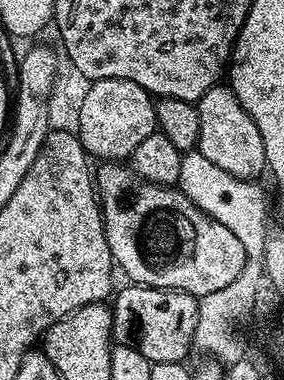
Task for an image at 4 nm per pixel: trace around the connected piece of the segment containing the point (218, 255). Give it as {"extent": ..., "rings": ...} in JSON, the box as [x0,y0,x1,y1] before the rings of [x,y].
{"extent":[95,162,245,298],"rings":[[[105,162],[95,172],[95,191],[101,205],[101,216],[105,220],[107,246],[113,255],[114,265],[121,268],[134,284],[146,284],[152,288],[170,288],[176,292],[200,298],[231,286],[234,276],[245,270],[243,242],[215,218],[211,218],[199,204],[191,202],[180,187],[152,184],[121,162]]]}

